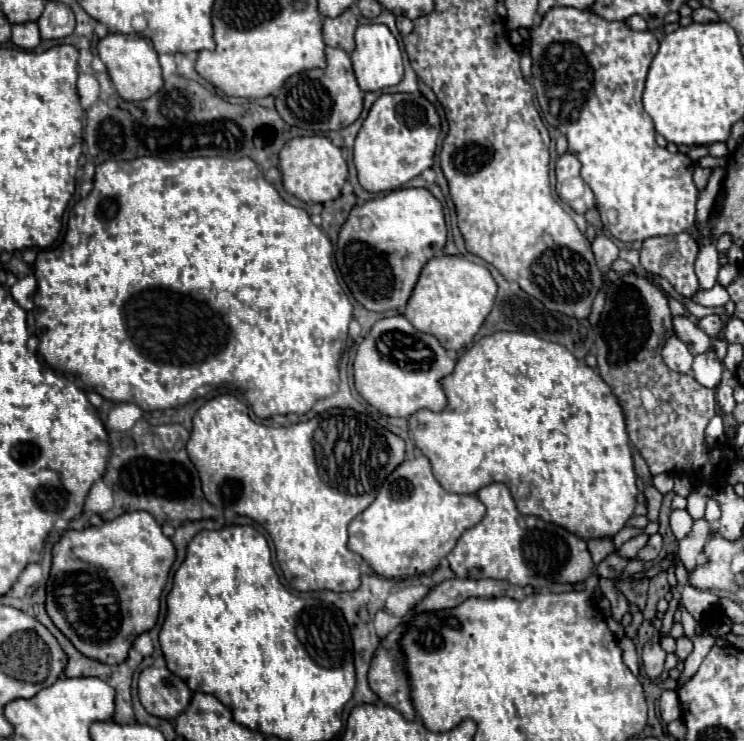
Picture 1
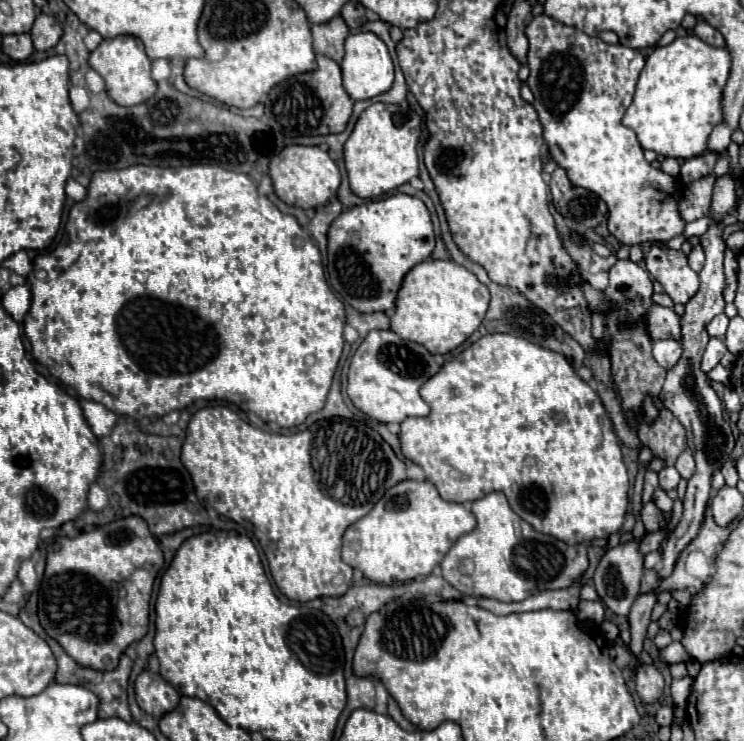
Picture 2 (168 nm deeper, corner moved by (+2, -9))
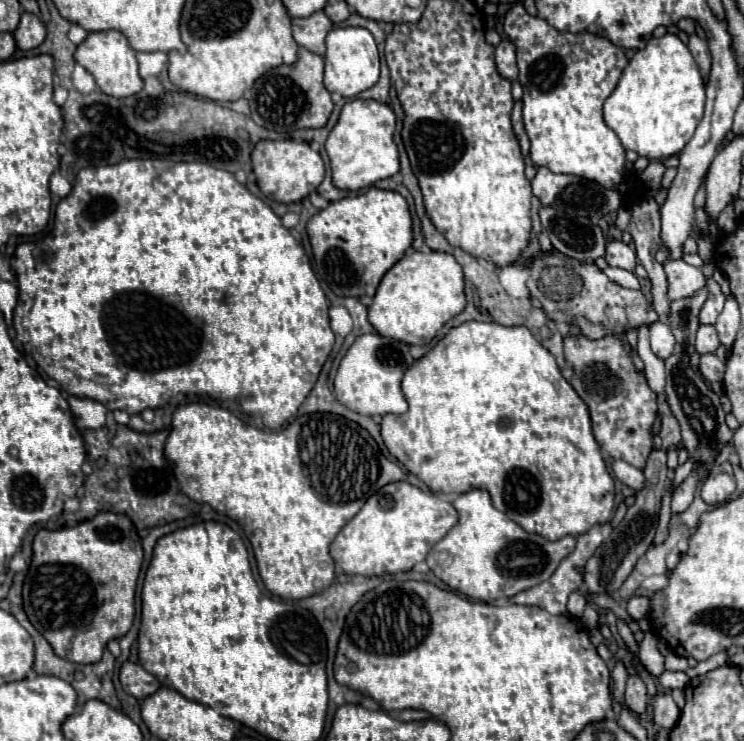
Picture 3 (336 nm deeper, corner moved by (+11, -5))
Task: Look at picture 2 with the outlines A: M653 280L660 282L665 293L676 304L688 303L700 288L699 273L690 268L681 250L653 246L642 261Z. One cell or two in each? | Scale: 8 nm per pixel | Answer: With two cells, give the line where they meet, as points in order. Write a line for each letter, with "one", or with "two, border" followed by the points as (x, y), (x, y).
A: one

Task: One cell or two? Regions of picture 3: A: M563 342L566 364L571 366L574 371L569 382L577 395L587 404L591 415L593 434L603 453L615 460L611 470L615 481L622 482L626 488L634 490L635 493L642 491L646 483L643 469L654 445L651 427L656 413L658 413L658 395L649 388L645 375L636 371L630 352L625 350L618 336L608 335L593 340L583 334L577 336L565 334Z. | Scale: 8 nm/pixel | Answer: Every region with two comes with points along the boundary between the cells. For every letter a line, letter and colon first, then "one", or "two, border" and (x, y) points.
A: two, border (615, 460), (622, 459), (642, 470)

